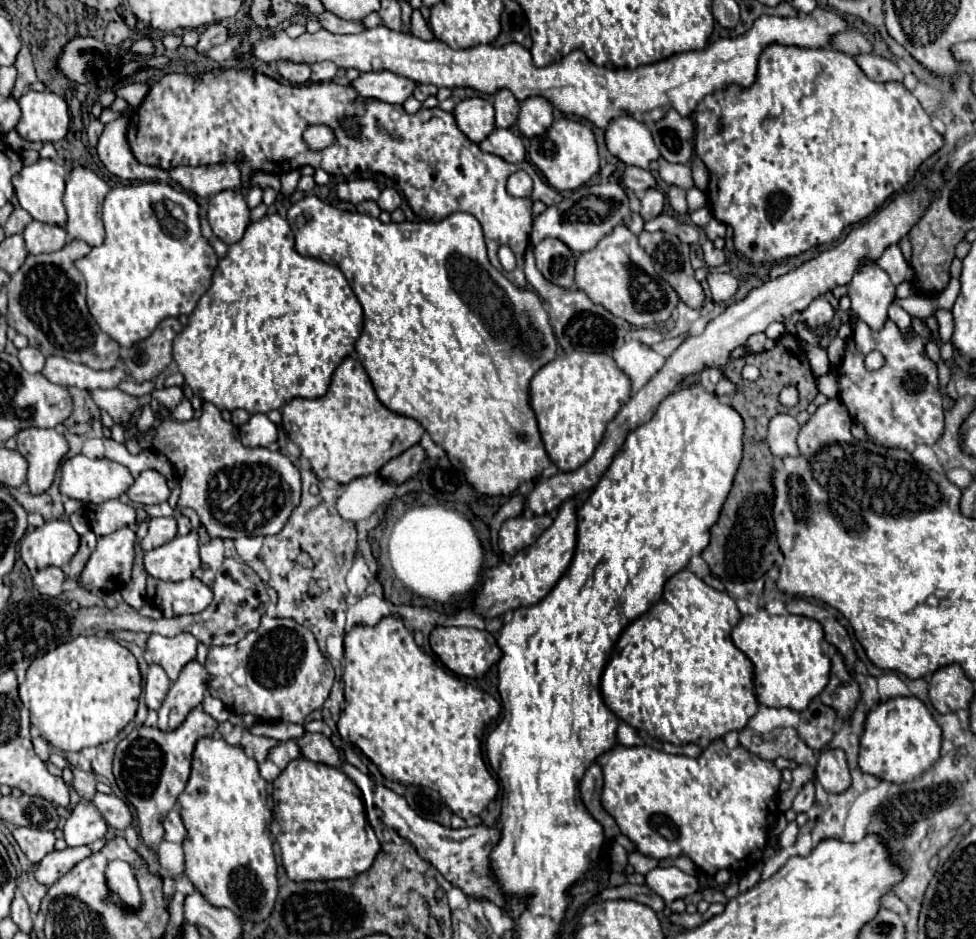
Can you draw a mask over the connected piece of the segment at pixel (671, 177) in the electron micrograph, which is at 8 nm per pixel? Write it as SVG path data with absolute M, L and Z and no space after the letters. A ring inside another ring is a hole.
M662 157L658 159L660 163L660 177L668 183L668 185L676 185L680 189L692 189L694 187L694 179L692 179L692 169L690 165L680 165L680 163L668 163Z

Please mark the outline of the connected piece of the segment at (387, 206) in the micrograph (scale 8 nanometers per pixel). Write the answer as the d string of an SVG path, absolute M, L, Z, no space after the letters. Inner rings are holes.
M394 187L384 189L382 195L380 195L380 199L378 199L380 209L384 209L384 211L388 211L388 213L392 213L394 209L398 209L400 203L402 203L402 197L400 197L400 193L398 193Z

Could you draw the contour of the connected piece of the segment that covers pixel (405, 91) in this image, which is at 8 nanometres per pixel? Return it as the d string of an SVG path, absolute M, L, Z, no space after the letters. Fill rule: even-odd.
M388 71L362 73L350 85L356 89L360 97L374 97L386 103L404 103L416 87L416 83L408 81L406 77L398 77Z

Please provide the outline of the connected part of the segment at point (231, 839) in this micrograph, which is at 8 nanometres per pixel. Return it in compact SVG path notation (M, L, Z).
M204 737L196 743L192 773L180 801L180 817L188 831L184 839L186 855L186 877L202 893L202 897L214 907L226 907L234 911L240 921L260 923L272 915L276 897L278 897L278 879L276 879L276 857L272 851L270 839L270 811L266 807L268 783L258 773L258 763L248 757L240 747L226 745L222 739Z

